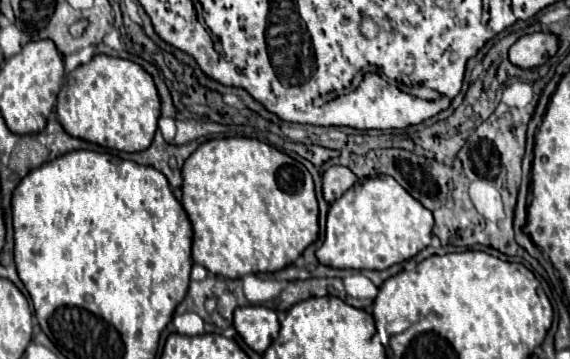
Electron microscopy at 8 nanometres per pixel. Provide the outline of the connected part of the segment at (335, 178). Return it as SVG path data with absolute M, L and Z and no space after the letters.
M330 167L330 169L322 175L324 199L326 199L328 203L336 201L336 199L342 197L344 191L348 191L354 183L356 183L356 175L354 175L348 167Z

